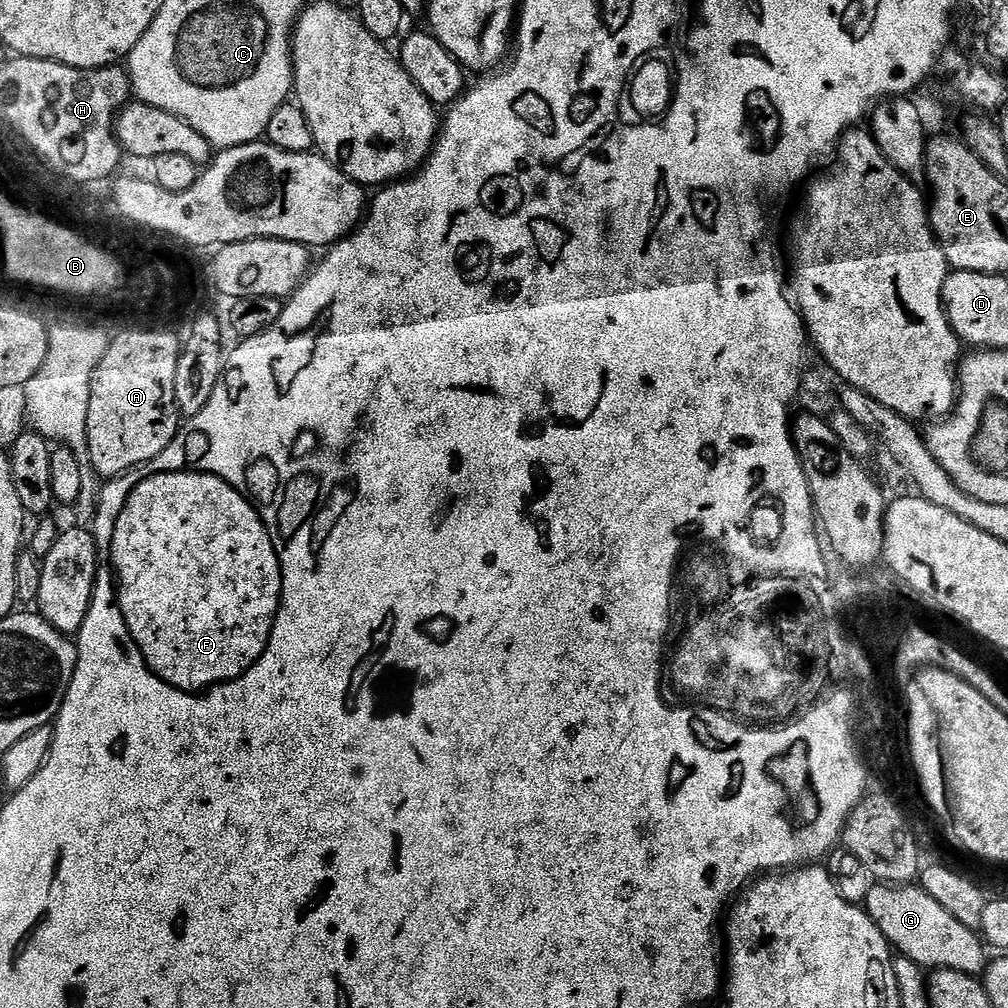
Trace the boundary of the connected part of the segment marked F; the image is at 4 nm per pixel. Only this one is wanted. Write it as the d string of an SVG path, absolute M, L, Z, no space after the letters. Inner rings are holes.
M196 464L167 468L165 472L157 470L153 476L140 476L140 480L132 484L132 492L124 496L120 509L122 512L116 512L116 520L112 520L108 560L98 560L98 564L108 564L108 580L112 580L112 604L116 604L120 620L124 620L124 632L128 632L128 640L132 640L132 648L136 648L136 656L140 656L144 672L148 672L152 680L166 680L172 686L180 686L196 694L220 694L221 690L239 685L258 669L272 648L284 606L284 562L280 548L276 548L276 536L272 536L272 528L268 528L268 516L264 516L264 510L252 496L248 496L248 492L244 492L244 488L240 488L240 484L232 484L228 476L220 476L220 472L212 472L210 468L196 468Z

